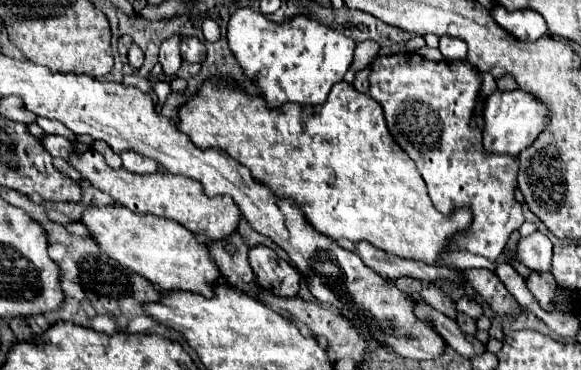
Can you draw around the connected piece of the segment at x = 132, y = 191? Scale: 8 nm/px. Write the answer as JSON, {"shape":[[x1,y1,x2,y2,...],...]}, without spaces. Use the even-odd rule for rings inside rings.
{"shape":[[91,150,77,158,69,160,73,168,77,168,95,188,101,192,113,196,121,206,137,212,137,214,153,214,161,218,171,218,181,224,185,224,195,234,205,234,211,242,223,240,231,236,237,230,237,224,241,220,241,210,235,204,231,196,205,196,199,182,193,182,191,178,171,174,165,170,157,170,155,174,135,174,125,168,109,168,105,164,105,158]]}

